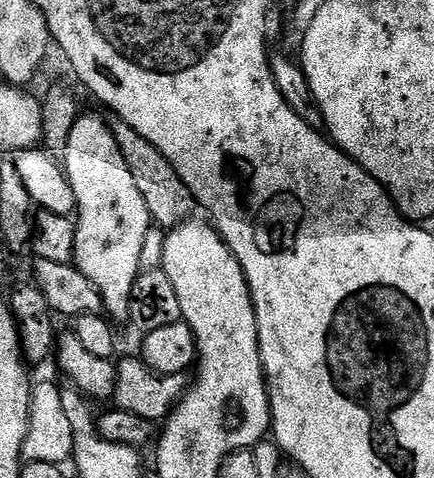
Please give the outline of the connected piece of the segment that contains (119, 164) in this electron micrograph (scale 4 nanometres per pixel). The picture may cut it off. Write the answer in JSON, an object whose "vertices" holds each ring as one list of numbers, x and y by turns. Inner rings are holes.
{"vertices":[[78,116,75,127,71,127,71,139,67,139,63,168,71,183,71,191,75,191,75,203,77,204,75,214,77,230,73,252,77,270,87,275,87,279,91,279,91,283,99,291,105,304,104,312,114,322,128,322,131,291,137,282,137,274,142,272,143,239,147,239,147,231,151,228,151,222,147,203,143,203,143,194,139,191,139,187,135,187,131,167,127,167,127,159,123,159,123,151,107,121,105,125,101,117]]}

